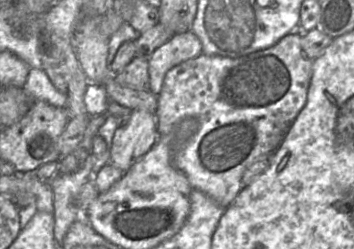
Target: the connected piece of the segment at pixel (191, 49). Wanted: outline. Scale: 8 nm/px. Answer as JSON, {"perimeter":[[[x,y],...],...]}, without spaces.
{"perimeter":[[[192,30],[174,34],[149,58],[149,91],[159,94],[165,75],[171,68],[202,53],[202,43]]]}

